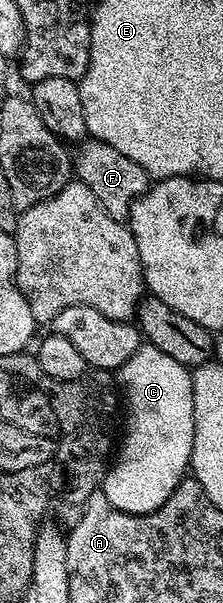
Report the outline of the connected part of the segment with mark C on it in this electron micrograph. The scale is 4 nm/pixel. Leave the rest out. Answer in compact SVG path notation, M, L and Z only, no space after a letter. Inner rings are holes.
M144 342L135 350L133 357L129 357L129 361L119 367L117 383L125 407L127 403L127 428L123 431L123 444L120 447L118 444L117 454L108 466L101 484L104 497L117 509L130 515L147 515L165 505L167 498L178 489L188 474L195 436L195 398L191 377L189 368L149 342Z

